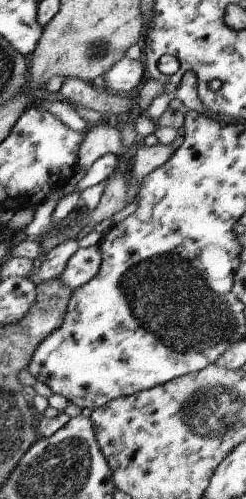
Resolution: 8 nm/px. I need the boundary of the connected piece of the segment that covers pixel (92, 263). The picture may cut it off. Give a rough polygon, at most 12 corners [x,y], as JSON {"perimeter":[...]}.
{"perimeter":[[97,244],[76,249],[60,283],[75,290],[98,273]]}

